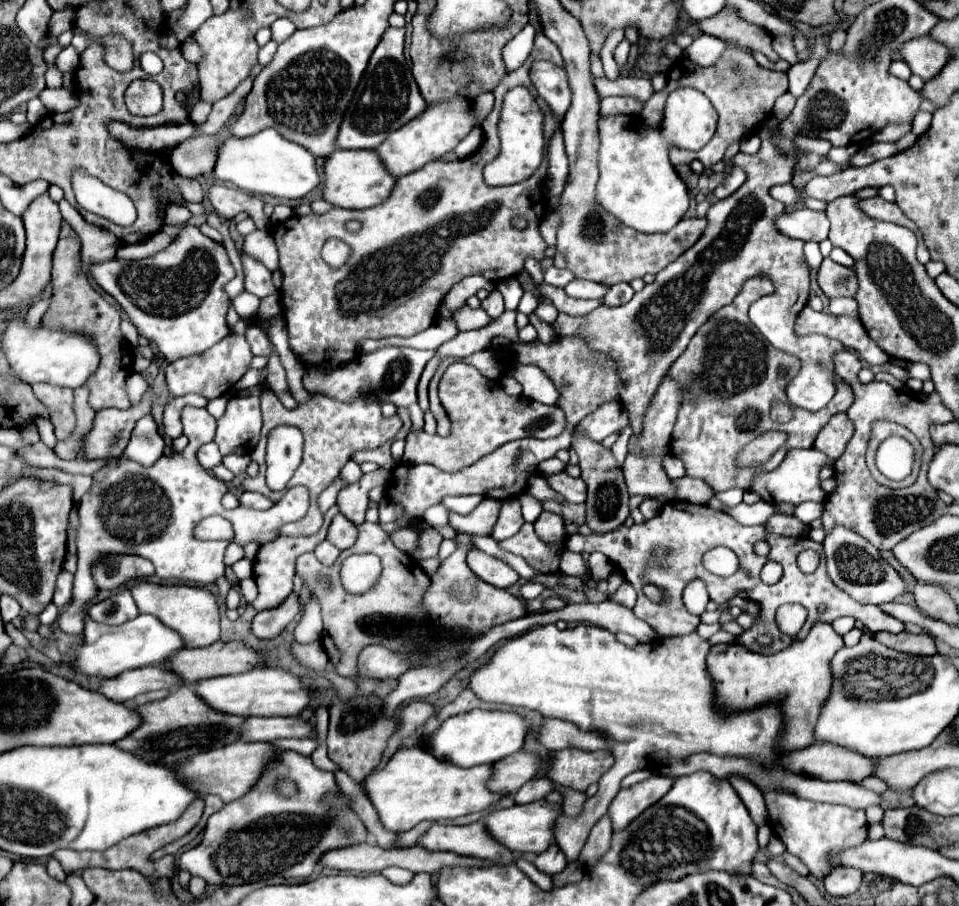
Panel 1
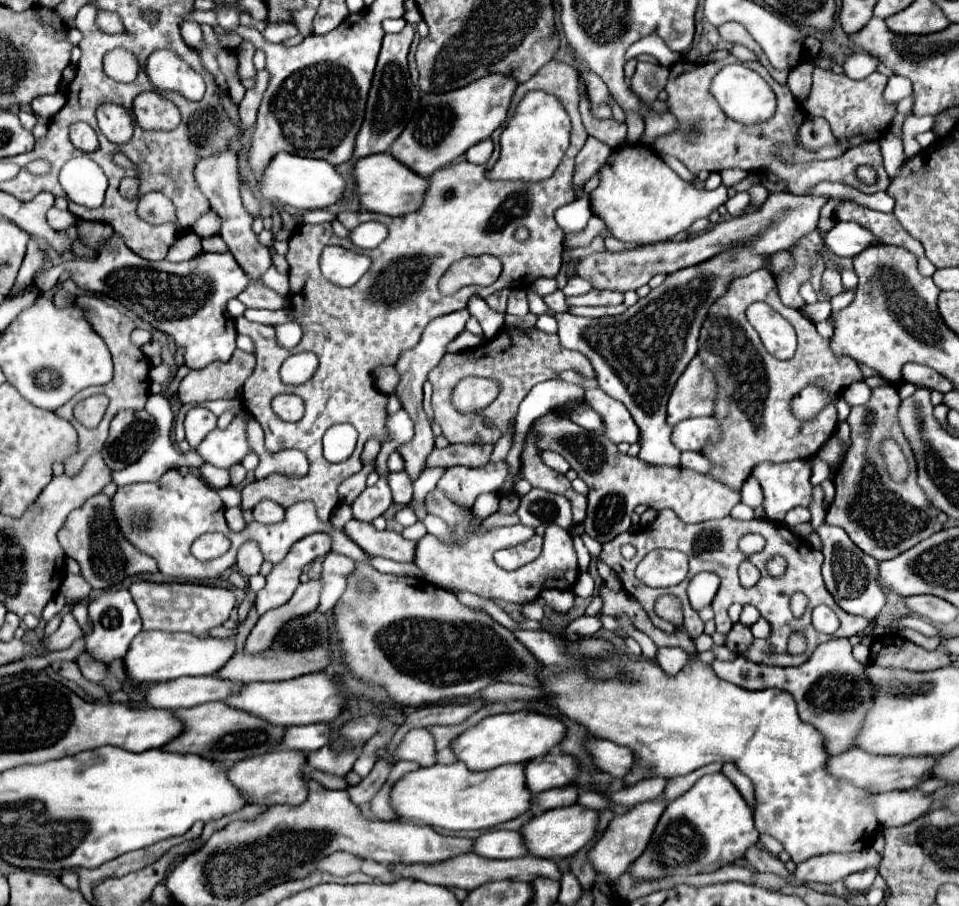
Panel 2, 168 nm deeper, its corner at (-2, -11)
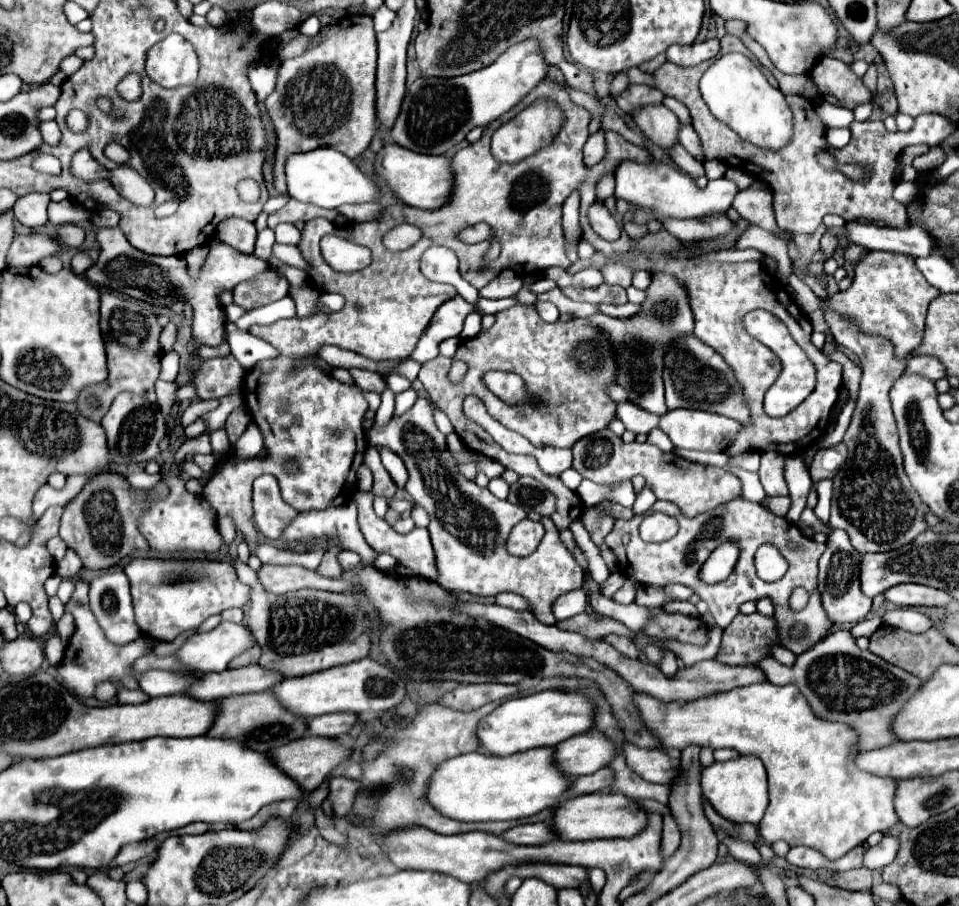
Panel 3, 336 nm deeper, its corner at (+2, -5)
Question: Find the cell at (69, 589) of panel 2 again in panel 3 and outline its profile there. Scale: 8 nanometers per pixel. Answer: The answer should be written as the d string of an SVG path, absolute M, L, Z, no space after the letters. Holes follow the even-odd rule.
M68 549L66 557L56 565L56 573L62 579L76 579L80 569L82 569L82 561L80 561L80 557L72 549Z

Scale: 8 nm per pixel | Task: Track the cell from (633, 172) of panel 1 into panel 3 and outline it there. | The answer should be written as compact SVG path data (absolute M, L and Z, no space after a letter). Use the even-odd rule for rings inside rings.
M622 161L616 167L614 177L616 177L614 197L624 199L634 207L632 221L636 225L648 225L650 221L658 221L658 219L692 219L692 217L724 213L730 207L734 195L738 193L738 187L726 177L708 181L708 185L700 189L692 177L688 177L686 173L664 161L650 161L650 163Z

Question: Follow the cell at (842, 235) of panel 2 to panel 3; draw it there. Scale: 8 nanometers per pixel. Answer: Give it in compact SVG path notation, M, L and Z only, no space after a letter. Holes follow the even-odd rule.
M858 221L846 223L846 241L864 249L880 249L892 253L908 253L912 257L928 257L934 251L934 241L922 227L910 225L906 229L890 229L876 225L862 225Z

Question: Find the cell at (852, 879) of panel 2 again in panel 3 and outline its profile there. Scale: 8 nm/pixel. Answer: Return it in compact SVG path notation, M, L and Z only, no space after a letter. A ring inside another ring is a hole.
M884 837L876 847L868 847L864 853L864 867L866 869L882 869L886 867L898 851L898 839L896 837Z

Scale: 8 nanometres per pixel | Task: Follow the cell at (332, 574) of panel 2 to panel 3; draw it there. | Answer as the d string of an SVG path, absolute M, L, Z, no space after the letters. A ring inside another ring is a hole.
M340 551L338 553L338 563L340 563L342 571L352 571L354 567L358 567L360 557L356 553L352 553L352 551Z

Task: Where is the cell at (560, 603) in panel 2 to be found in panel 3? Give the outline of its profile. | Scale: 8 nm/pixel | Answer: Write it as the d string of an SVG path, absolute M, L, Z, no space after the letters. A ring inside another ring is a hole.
M572 589L564 595L560 595L552 603L552 611L558 621L562 621L566 617L574 617L574 615L582 613L584 609L586 609L586 593L582 589Z

